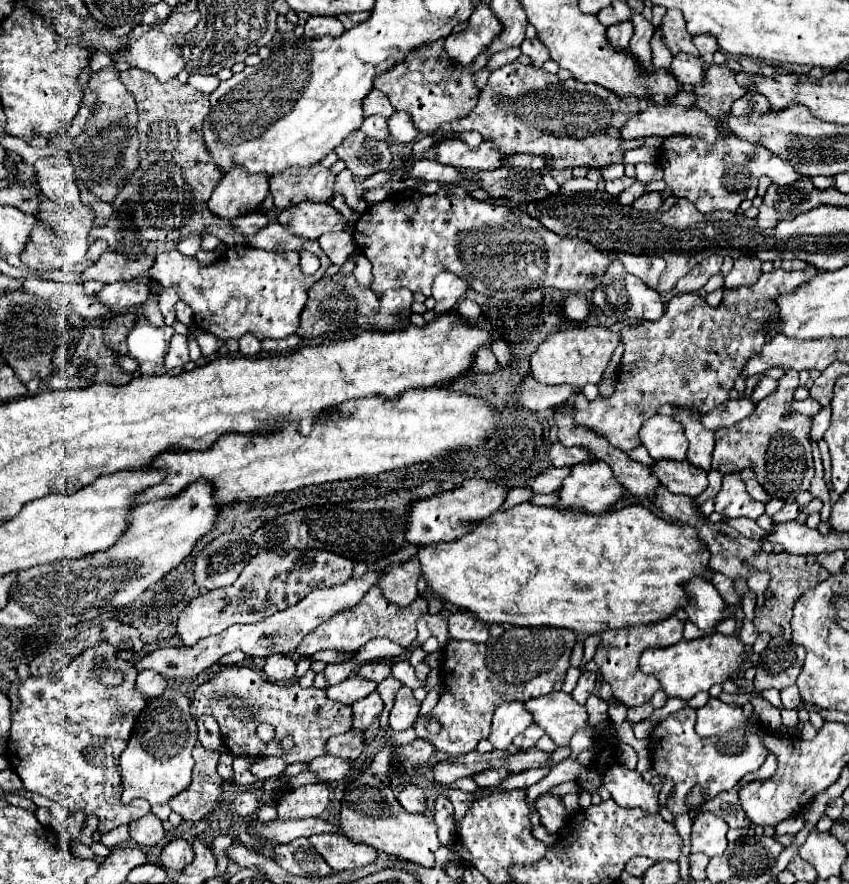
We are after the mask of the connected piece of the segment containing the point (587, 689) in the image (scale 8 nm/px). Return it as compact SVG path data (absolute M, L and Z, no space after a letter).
M583 672L579 678L579 684L575 686L575 690L571 694L579 704L585 704L585 700L593 692L593 688L595 688L595 672Z

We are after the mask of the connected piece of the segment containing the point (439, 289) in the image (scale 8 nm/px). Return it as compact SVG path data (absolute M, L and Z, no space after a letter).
M439 272L433 284L433 298L437 302L435 312L445 314L449 312L467 292L467 282L461 280L457 274L451 272Z

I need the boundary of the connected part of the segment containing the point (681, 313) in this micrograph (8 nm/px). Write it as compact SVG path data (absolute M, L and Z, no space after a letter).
M807 266L801 272L773 270L769 274L763 274L753 286L727 290L725 300L717 308L711 308L699 294L675 294L667 302L665 314L661 316L661 320L641 322L637 326L625 326L621 330L625 352L621 358L621 374L615 386L615 394L607 400L597 398L593 402L589 402L583 394L575 394L569 400L575 406L575 422L579 426L599 432L613 446L627 452L641 444L639 430L643 422L653 414L657 414L657 408L663 404L697 406L703 414L707 414L707 410L713 410L721 402L729 400L729 390L733 388L735 378L741 374L741 366L751 356L759 354L759 350L763 348L767 334L771 334L765 330L765 326L769 322L777 322L777 296L797 290L801 284L809 282L815 274L819 274L819 268L815 266Z

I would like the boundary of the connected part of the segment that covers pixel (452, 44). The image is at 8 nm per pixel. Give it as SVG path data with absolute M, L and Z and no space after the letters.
M479 2L477 8L473 10L465 30L461 30L457 34L449 34L449 38L445 38L443 48L445 48L449 62L457 64L457 66L471 64L475 60L475 56L481 54L485 50L485 46L497 36L499 28L501 28L501 22L497 22L497 18L493 18L487 4Z

